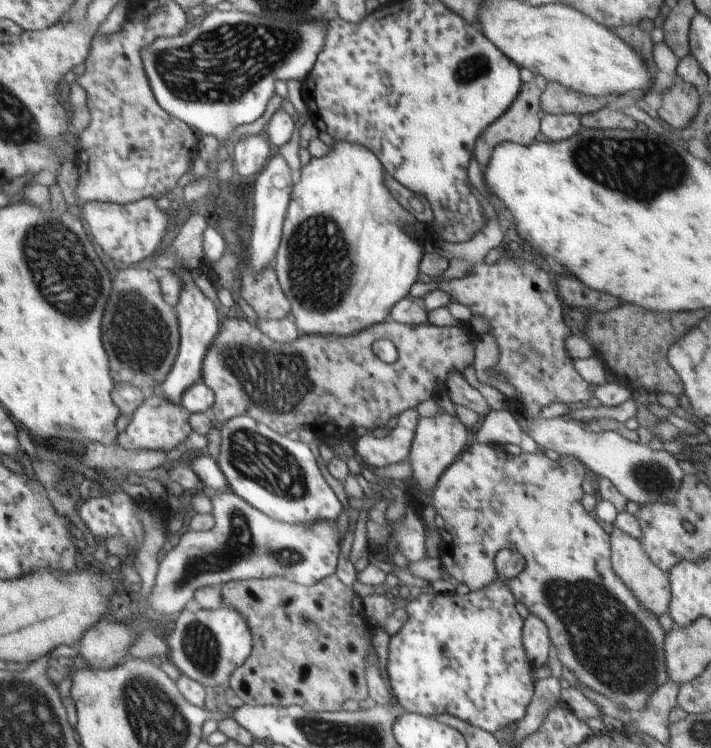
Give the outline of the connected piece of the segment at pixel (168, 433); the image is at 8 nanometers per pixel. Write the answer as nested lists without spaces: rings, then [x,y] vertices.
[[[159,388],[148,391],[143,406],[132,414],[131,424],[119,435],[119,444],[121,448],[131,452],[167,452],[177,448],[181,442],[185,442],[193,427],[190,423],[190,410],[187,410],[182,404],[171,404],[165,400]]]

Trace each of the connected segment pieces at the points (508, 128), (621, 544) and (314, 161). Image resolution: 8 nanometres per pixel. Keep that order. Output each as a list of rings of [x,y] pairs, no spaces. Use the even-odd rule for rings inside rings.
[[[528,81],[521,83],[521,90],[509,108],[480,133],[475,142],[474,160],[481,169],[484,169],[498,143],[513,142],[527,146],[535,140],[537,134],[539,134],[539,88]]]
[[[612,523],[608,526],[612,536],[612,568],[620,576],[624,584],[633,592],[633,596],[641,602],[643,608],[653,612],[653,616],[669,616],[669,602],[671,602],[671,584],[669,584],[669,572],[663,572],[657,565],[649,560],[645,554],[645,548],[641,548],[641,540],[637,536],[630,536],[629,532],[623,532]]]
[[[337,140],[329,146],[329,154],[311,158],[310,161],[301,168],[297,175],[293,194],[291,194],[291,202],[286,214],[284,222],[283,236],[281,246],[278,250],[278,255],[273,267],[277,272],[281,286],[287,293],[289,300],[292,302],[292,314],[296,319],[296,325],[302,334],[337,334],[337,336],[345,336],[345,334],[355,334],[371,324],[379,324],[384,322],[389,314],[389,310],[399,303],[403,296],[407,296],[411,284],[415,282],[417,276],[417,264],[421,258],[421,252],[417,248],[417,244],[413,242],[413,231],[403,232],[403,228],[399,224],[407,224],[407,226],[415,226],[415,218],[411,214],[407,214],[407,210],[403,210],[395,200],[391,200],[391,196],[387,194],[385,186],[381,184],[381,164],[372,152],[367,148],[363,148],[361,144],[351,144],[345,140]]]

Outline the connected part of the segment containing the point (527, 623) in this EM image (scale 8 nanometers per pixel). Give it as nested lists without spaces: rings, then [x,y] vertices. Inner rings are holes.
[[[528,614],[524,619],[523,639],[521,644],[524,644],[525,656],[539,668],[545,664],[549,654],[549,646],[551,641],[547,634],[547,627],[533,614]]]

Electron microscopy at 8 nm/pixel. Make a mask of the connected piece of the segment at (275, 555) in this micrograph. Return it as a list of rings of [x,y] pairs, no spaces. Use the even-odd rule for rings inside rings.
[[[220,491],[212,497],[216,525],[208,531],[187,531],[163,558],[158,566],[156,580],[149,596],[141,598],[139,604],[145,604],[145,615],[150,620],[158,620],[163,616],[173,616],[188,606],[193,606],[193,596],[197,588],[203,586],[222,586],[229,581],[250,578],[271,578],[283,576],[285,580],[296,581],[297,584],[314,585],[329,578],[337,572],[337,522],[317,520],[311,524],[289,525],[278,519],[267,516],[237,493]]]

